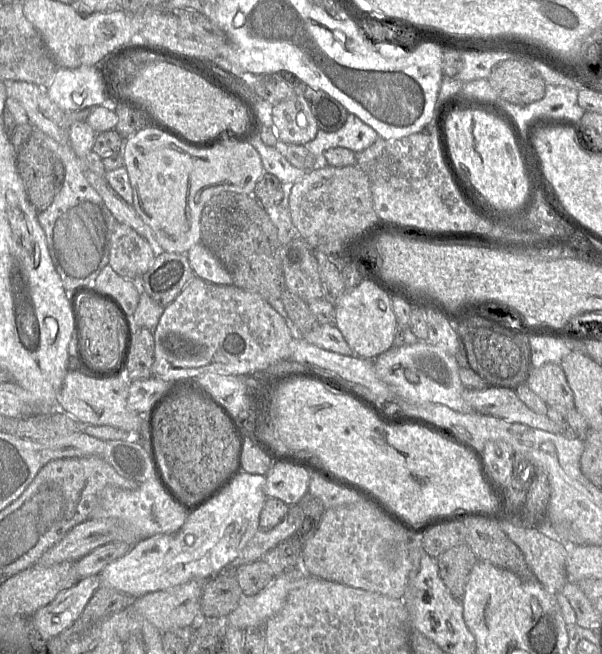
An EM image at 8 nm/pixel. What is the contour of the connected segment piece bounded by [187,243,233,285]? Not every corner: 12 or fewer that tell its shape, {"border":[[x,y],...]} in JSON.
{"border":[[203,244],[187,257],[195,276],[217,285],[233,279]]}

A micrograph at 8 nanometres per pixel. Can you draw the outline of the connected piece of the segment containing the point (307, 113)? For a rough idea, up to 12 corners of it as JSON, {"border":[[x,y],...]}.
{"border":[[296,92],[272,108],[280,142],[305,145],[319,131]]}

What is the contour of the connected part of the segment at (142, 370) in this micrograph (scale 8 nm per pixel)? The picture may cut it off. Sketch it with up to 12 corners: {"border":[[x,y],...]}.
{"border":[[137,328],[125,371],[129,381],[152,376],[154,332]]}

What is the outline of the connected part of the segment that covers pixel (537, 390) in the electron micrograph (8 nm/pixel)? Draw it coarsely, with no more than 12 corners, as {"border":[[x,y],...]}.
{"border":[[560,364],[531,369],[526,384],[547,406],[574,408]]}

